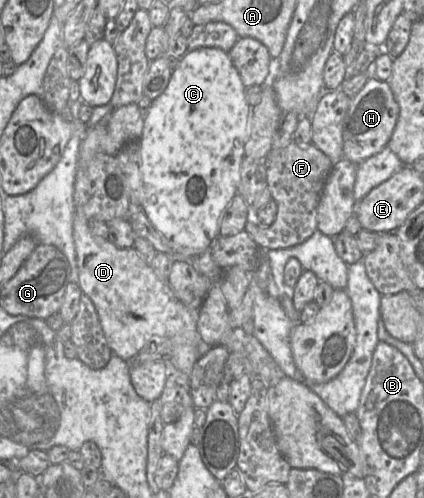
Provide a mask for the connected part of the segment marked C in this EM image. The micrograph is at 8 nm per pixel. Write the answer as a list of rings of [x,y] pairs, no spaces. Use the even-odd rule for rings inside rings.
[[[220,48],[188,50],[173,70],[166,89],[156,99],[152,100],[149,111],[144,117],[143,132],[139,139],[143,180],[141,209],[156,230],[167,239],[172,251],[175,253],[172,257],[173,260],[191,260],[206,250],[210,250],[213,242],[219,237],[219,220],[221,215],[238,192],[241,163],[245,157],[245,145],[249,139],[249,112],[251,106],[248,104],[245,96],[246,88],[229,53]]]

